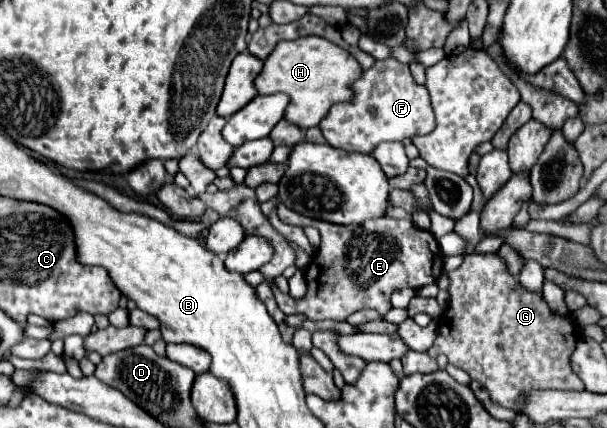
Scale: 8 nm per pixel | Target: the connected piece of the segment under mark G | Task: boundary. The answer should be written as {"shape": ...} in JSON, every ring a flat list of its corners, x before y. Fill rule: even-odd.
{"shape":[[465,254,465,262,453,270,445,272,449,276,451,286,451,304,439,320,439,334,433,346,427,350,431,358,445,354,449,364,465,370,473,380,477,380,487,392,491,402,505,406,509,410,517,410,519,398,531,394,535,390,583,390,583,382,577,374,573,374,569,366,571,350,575,350,575,342,579,328,571,324,571,318,559,316,549,310,541,294,531,294,527,290,519,290,517,278,507,274,505,262,497,254]]}

